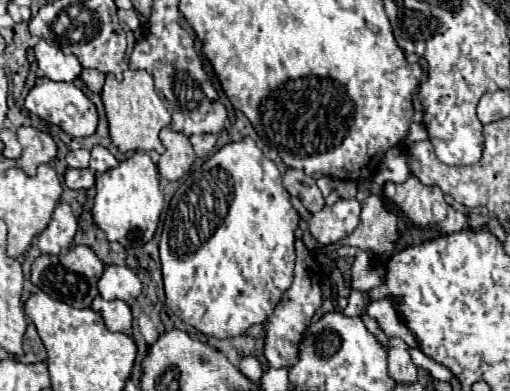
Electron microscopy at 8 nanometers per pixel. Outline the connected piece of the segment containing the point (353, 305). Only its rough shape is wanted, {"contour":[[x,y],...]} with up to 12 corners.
{"contour":[[352,290],[344,314],[360,316],[368,298]]}

